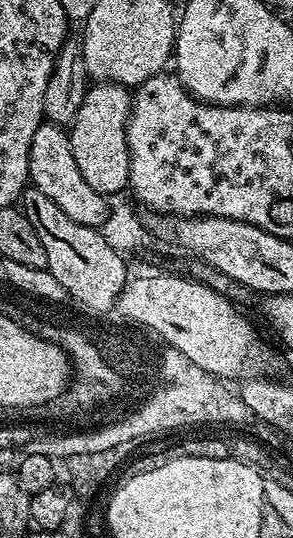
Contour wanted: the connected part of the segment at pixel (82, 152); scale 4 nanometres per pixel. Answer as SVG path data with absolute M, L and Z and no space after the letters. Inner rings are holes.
M104 81L90 86L81 103L81 111L77 111L75 120L69 126L69 136L73 147L73 159L77 159L77 167L81 176L93 191L104 195L119 193L128 188L129 179L129 147L127 146L127 120L131 114L133 93L128 86L116 85L113 81Z

